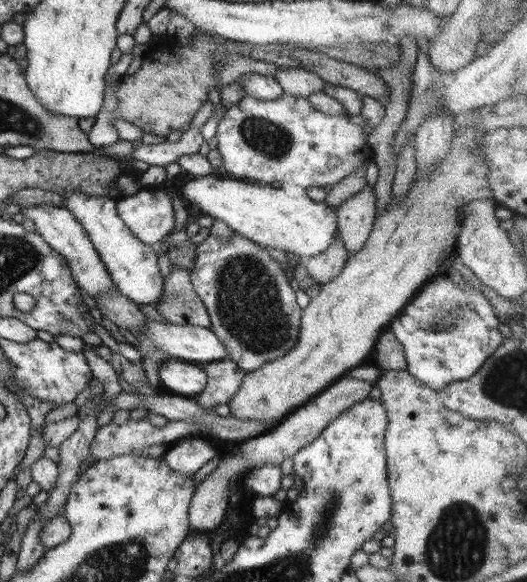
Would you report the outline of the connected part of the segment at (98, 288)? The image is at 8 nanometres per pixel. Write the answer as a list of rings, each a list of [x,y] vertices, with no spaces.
[[[40,204],[40,206],[24,206],[21,210],[22,215],[26,216],[36,225],[35,232],[46,241],[51,248],[65,259],[70,268],[70,273],[77,282],[77,286],[86,290],[86,292],[95,298],[98,293],[107,293],[116,289],[113,280],[108,275],[100,255],[96,253],[92,241],[88,239],[88,234],[76,217],[70,213],[70,210],[52,206],[52,204]]]

